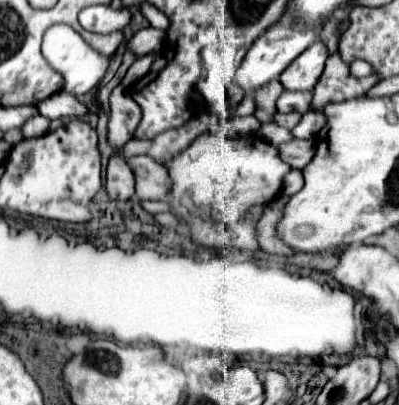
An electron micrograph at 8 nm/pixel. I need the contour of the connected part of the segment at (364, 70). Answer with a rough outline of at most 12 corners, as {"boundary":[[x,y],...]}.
{"boundary":[[356,60],[350,64],[354,78],[364,78],[372,74],[368,62]]}

